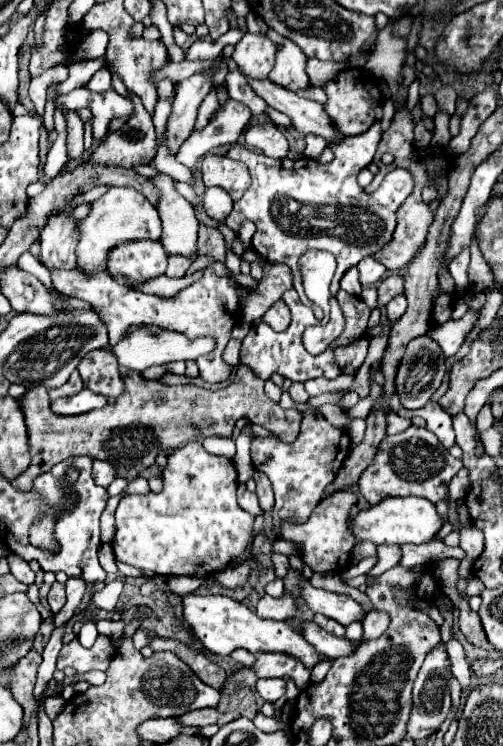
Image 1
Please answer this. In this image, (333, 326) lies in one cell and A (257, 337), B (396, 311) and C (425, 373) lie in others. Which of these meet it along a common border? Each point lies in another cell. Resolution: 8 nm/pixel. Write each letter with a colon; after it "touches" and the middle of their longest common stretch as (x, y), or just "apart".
A: touches (307, 349)
B: apart
C: apart

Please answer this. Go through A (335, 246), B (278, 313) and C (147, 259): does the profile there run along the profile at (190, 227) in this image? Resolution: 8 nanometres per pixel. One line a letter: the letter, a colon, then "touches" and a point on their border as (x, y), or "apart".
A: apart
B: apart
C: touches (163, 247)

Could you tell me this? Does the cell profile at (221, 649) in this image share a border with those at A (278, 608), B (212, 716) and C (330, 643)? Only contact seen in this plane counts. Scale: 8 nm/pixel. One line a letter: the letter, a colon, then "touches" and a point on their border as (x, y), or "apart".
A: touches (268, 618)
B: apart
C: touches (309, 642)

